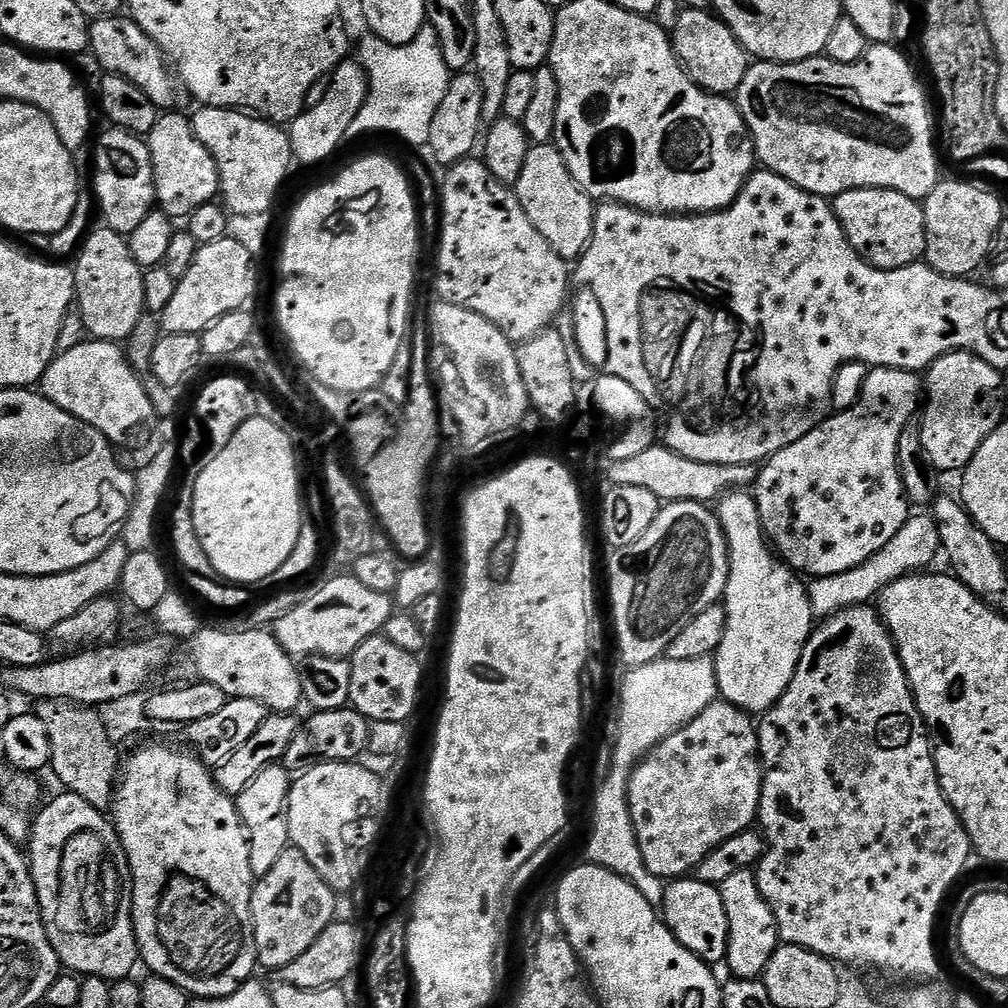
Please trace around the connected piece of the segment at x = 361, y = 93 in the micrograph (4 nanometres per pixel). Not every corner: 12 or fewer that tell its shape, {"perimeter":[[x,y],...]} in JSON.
{"perimeter":[[352,58],[331,72],[324,97],[287,125],[299,163],[320,164],[346,140],[368,97]]}

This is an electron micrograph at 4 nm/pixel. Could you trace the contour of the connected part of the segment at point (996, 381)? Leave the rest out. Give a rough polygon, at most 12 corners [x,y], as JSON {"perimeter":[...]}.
{"perimeter":[[967,350],[927,369],[918,427],[941,473],[1005,419],[1003,371]]}

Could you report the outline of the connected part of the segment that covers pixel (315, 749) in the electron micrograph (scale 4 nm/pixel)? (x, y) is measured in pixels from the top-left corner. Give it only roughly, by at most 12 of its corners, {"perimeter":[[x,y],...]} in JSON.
{"perimeter":[[355,708],[300,720],[282,763],[289,773],[356,762],[370,721]]}

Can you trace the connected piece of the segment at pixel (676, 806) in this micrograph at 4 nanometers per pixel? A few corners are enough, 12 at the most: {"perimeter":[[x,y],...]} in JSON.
{"perimeter":[[706,706],[639,761],[646,870],[695,873],[757,823],[757,721]]}

